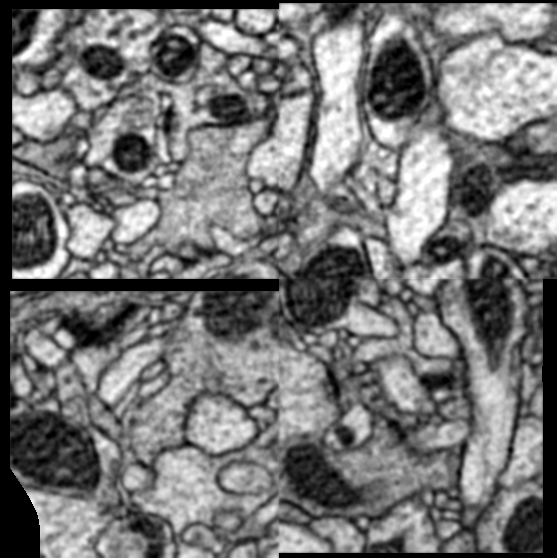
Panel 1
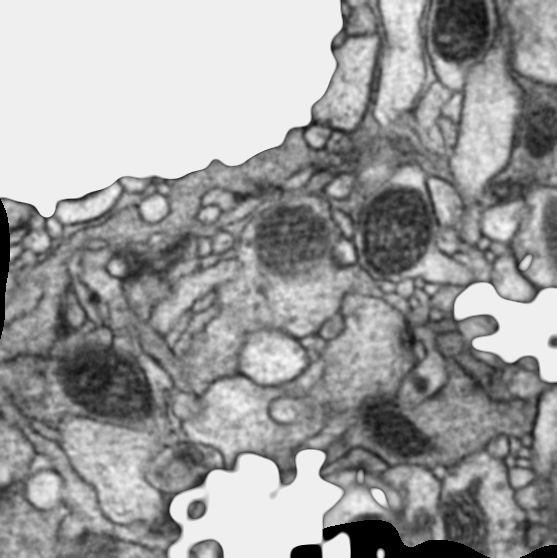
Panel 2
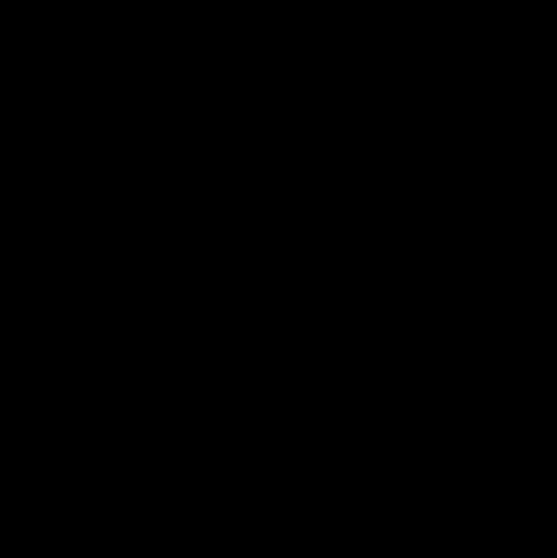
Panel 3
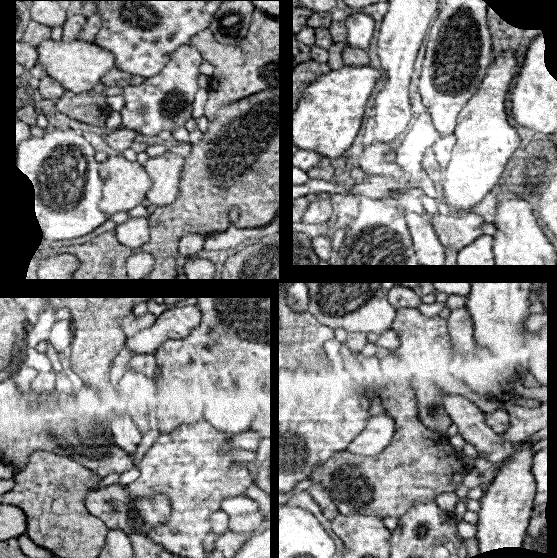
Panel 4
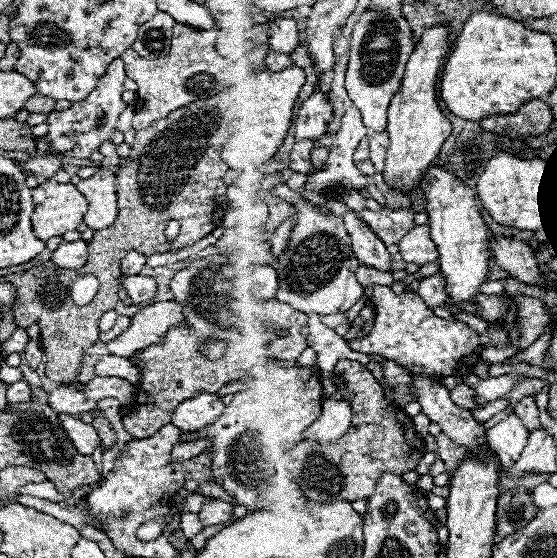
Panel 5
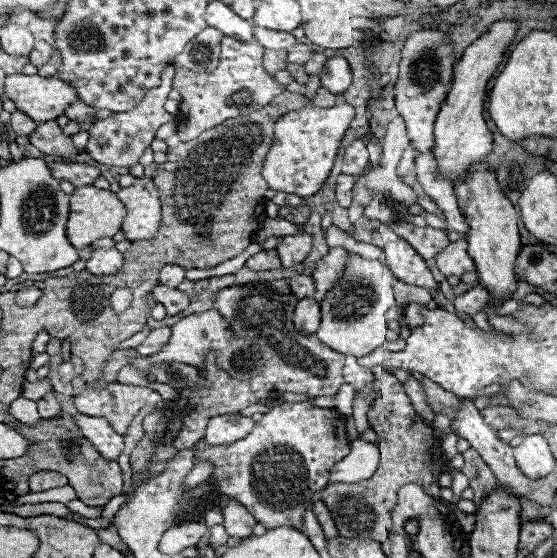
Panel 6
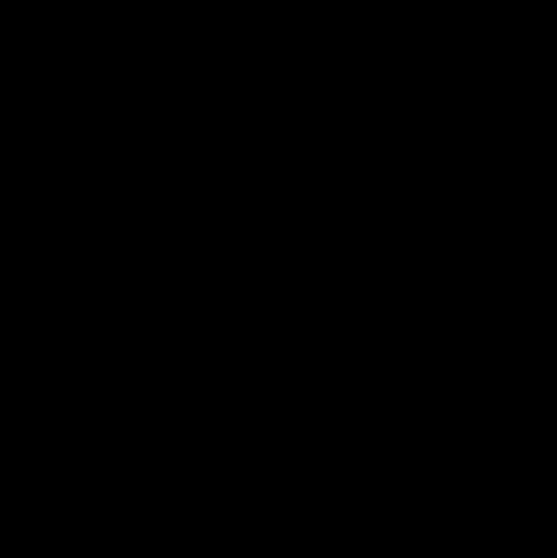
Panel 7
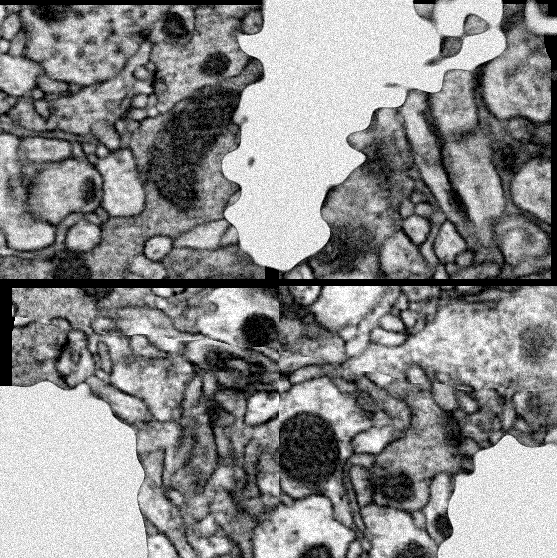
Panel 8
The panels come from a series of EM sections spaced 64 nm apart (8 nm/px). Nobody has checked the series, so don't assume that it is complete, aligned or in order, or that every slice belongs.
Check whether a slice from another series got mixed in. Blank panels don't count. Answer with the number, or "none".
none

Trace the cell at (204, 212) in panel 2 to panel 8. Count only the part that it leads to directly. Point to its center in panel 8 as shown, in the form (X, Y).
(157, 248)

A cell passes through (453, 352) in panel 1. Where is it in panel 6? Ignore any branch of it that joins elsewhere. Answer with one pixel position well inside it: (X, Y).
(472, 302)

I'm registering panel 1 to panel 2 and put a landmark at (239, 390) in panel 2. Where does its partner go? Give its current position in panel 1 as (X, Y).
(187, 460)

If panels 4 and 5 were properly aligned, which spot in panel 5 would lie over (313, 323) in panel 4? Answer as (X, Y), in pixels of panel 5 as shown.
(281, 307)

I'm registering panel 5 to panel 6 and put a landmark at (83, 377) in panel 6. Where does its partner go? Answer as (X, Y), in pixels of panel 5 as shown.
(51, 370)

